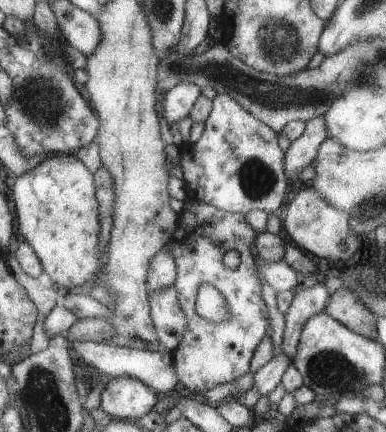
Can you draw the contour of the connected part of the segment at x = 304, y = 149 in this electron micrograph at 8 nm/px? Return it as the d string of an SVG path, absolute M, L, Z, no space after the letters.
M323 116L310 119L306 126L305 133L285 152L285 173L294 184L300 181L298 174L316 160L322 141L329 137Z

